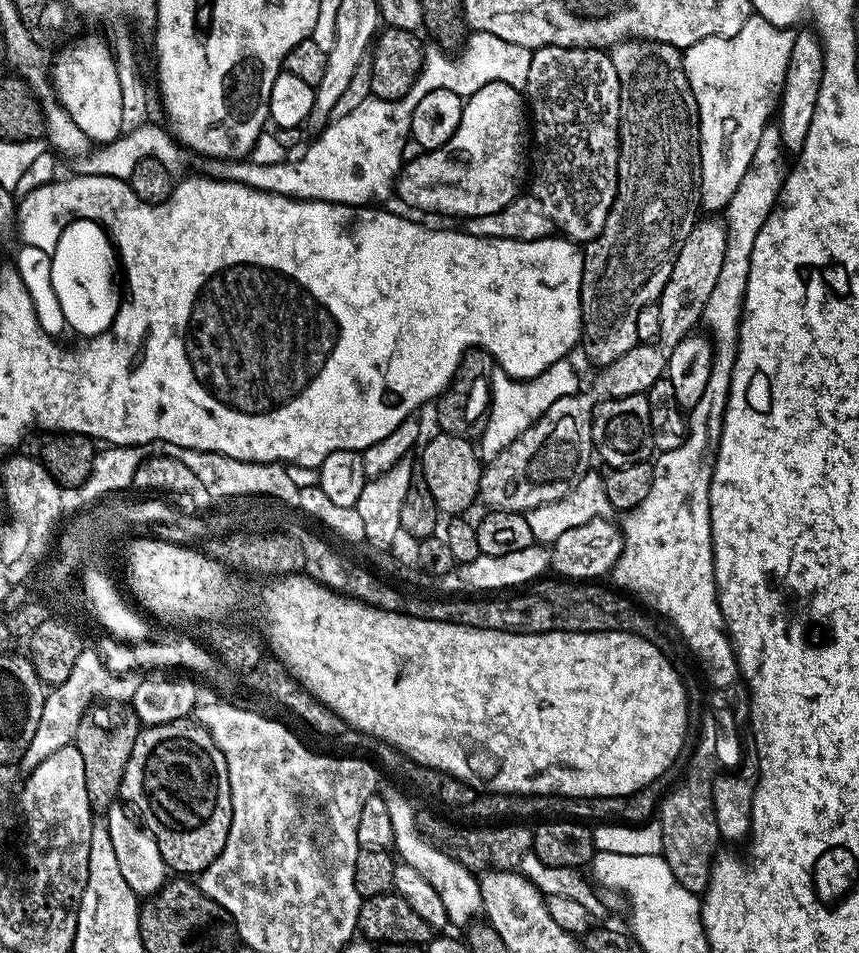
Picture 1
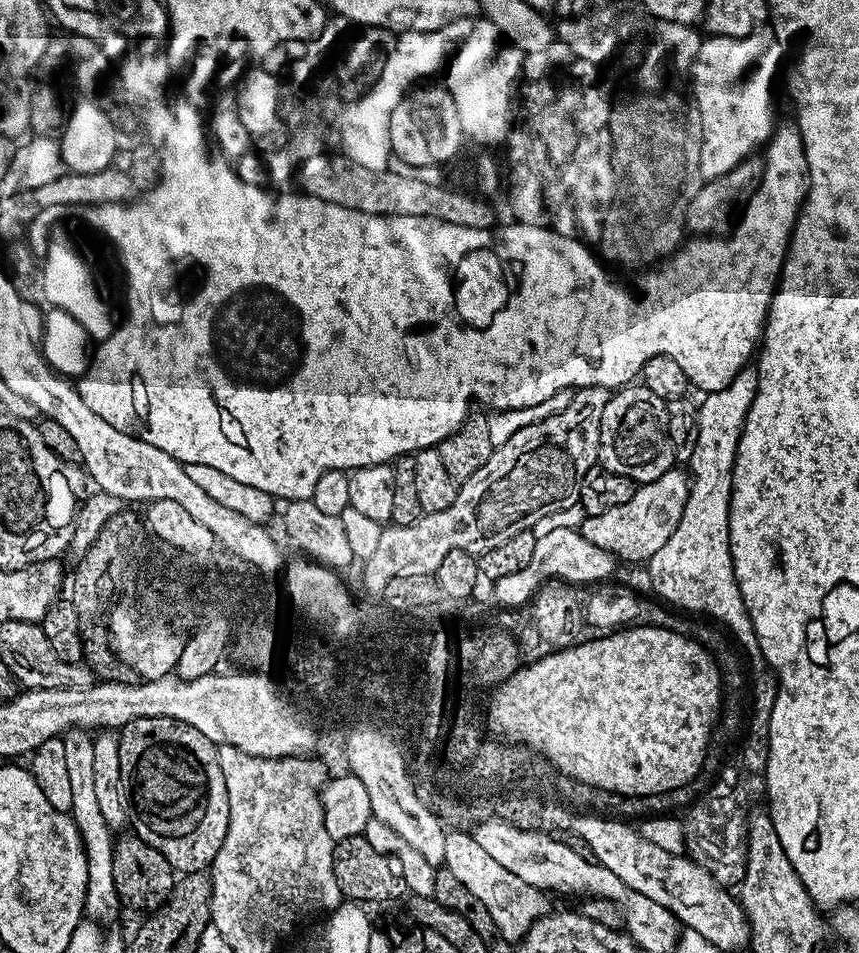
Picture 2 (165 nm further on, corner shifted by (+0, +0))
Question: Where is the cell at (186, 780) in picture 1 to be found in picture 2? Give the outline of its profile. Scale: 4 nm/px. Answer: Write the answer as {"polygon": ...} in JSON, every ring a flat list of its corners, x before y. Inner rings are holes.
{"polygon":[[138,718,125,728,119,729,120,757,122,774,128,790,131,807,140,815,140,821,134,824,135,835,138,835,170,866,180,874,203,872,211,869,222,842,230,826,230,802,226,794,226,778,222,778,222,766,218,762,218,746,206,734,194,730,186,722,174,718]]}

